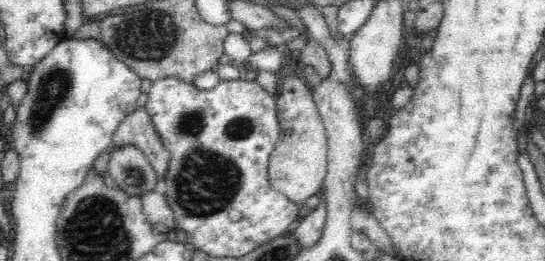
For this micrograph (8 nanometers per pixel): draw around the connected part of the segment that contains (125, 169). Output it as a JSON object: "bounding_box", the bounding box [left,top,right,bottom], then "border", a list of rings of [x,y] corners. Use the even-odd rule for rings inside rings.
{"bounding_box":[108,145,158,196],"border":[[[134,145],[114,147],[108,174],[128,195],[140,196],[156,187],[158,176],[146,155]]]}

